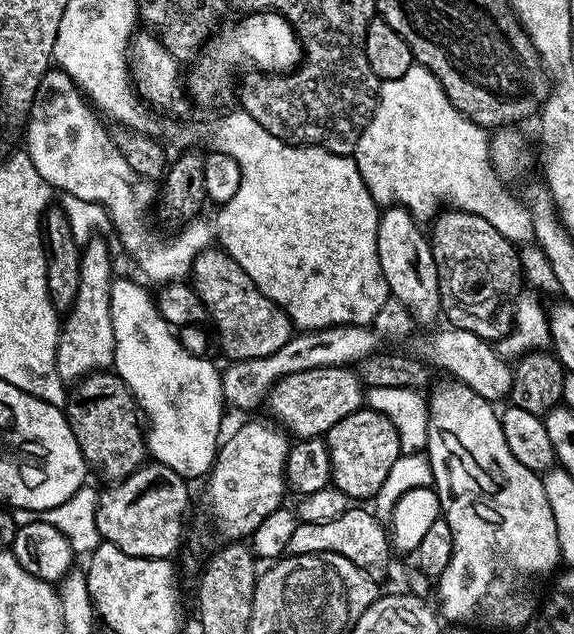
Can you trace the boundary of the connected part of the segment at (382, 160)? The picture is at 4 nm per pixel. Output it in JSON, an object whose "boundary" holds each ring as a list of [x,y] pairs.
{"boundary":[[[413,64],[398,80],[381,83],[377,108],[359,137],[352,157],[358,164],[358,172],[367,190],[371,192],[371,198],[382,208],[402,206],[418,222],[426,224],[439,213],[440,201],[450,197],[457,209],[481,215],[512,245],[518,248],[532,246],[536,239],[533,214],[524,202],[521,203],[504,186],[504,180],[492,164],[489,141],[490,136],[485,127],[474,124],[454,108],[437,77],[425,66]]]}

